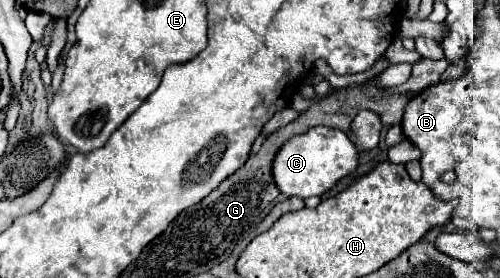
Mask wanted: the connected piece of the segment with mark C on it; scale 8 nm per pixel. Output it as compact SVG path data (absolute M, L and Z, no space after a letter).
M317 125L313 129L307 129L301 135L295 135L287 139L279 151L273 157L271 173L277 189L287 197L311 197L311 195L323 195L329 191L339 179L353 173L357 169L357 147L349 141L349 137L341 129L331 129Z

